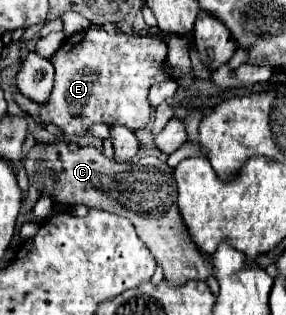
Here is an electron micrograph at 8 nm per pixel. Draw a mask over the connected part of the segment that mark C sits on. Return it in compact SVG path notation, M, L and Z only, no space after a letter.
M60 140L50 144L36 144L28 150L24 162L28 178L38 172L40 160L46 162L42 172L42 196L52 198L58 204L84 204L88 208L108 210L128 218L134 224L140 240L164 270L164 280L170 286L182 286L190 280L206 282L210 276L214 276L212 264L204 258L204 254L200 254L196 244L192 244L180 220L176 206L174 170L166 162L154 158L152 166L144 164L144 160L120 164L116 160L104 158L96 148L78 148L76 152L70 152L68 144Z

